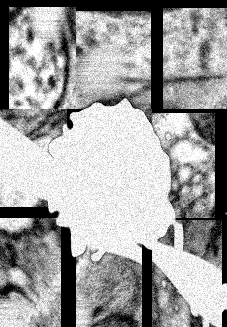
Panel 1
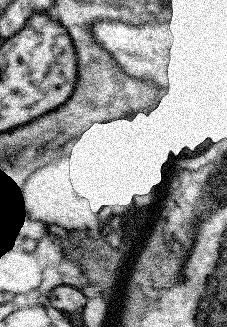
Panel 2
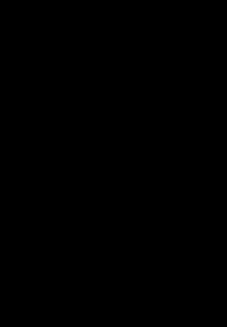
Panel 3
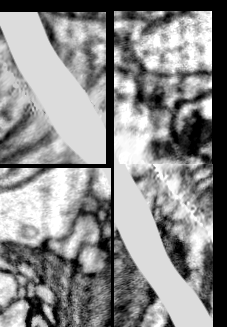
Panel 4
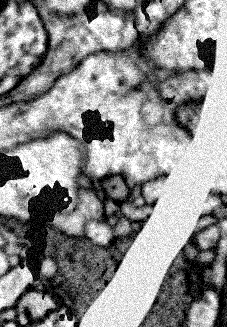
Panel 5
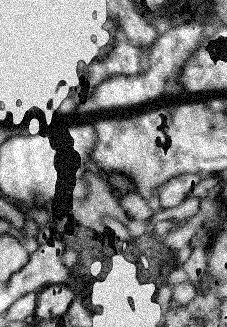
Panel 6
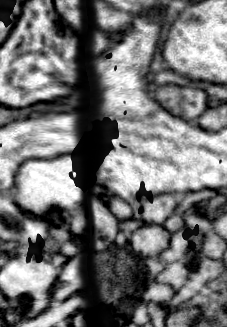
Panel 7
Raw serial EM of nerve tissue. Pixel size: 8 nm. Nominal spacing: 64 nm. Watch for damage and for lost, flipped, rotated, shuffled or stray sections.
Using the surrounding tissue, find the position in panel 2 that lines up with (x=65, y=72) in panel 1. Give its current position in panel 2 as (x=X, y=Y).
(x=71, y=79)

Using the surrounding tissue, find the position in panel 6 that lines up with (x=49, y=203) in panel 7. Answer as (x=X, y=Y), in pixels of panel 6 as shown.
(x=30, y=185)

